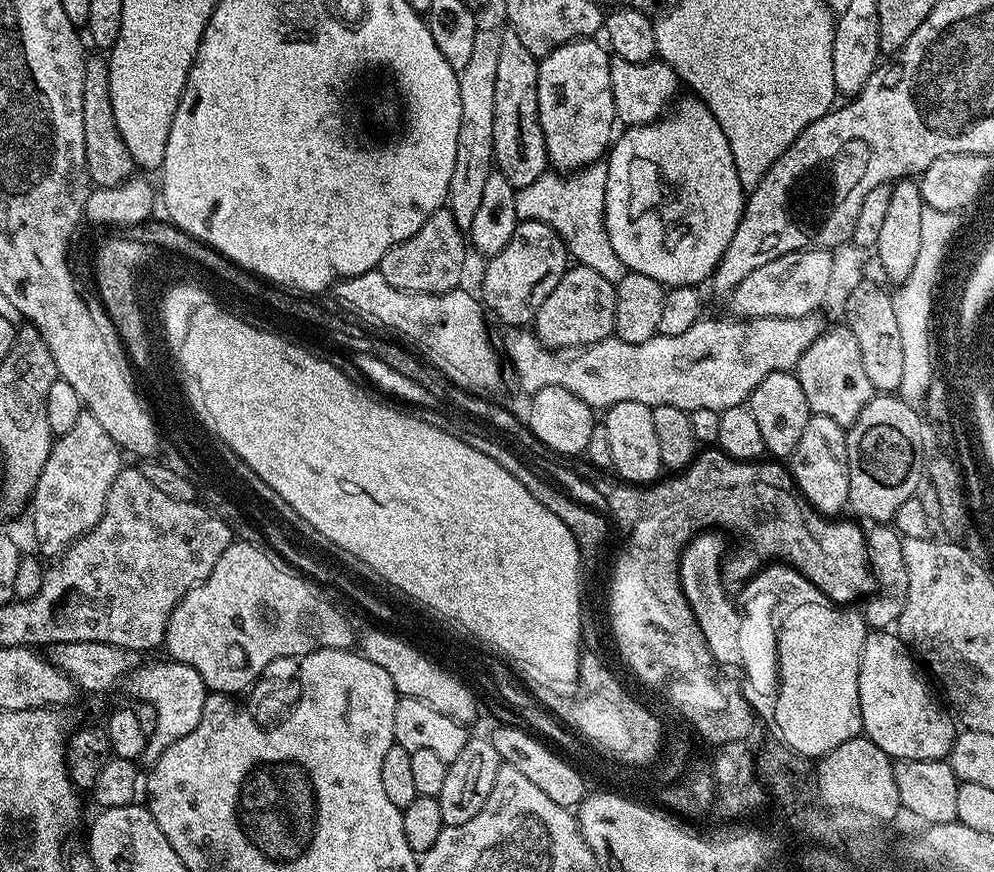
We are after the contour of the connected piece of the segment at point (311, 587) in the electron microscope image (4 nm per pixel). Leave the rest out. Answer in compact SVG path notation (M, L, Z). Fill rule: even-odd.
M236 540L214 562L214 570L201 584L194 585L178 602L166 626L163 647L180 664L198 670L209 693L243 694L260 679L274 658L310 654L319 648L351 649L358 636L352 624L323 596L321 585L286 563L271 551Z

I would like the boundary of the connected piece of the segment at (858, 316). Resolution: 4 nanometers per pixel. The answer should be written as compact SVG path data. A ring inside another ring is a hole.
M863 282L854 287L845 304L843 319L846 327L858 338L858 350L862 350L862 366L870 377L873 389L880 394L892 394L902 382L902 333L898 331L892 296L876 284Z

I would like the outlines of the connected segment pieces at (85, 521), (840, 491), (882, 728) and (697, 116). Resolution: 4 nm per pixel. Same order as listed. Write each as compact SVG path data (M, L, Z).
M87 410L81 412L71 430L53 439L46 466L42 466L42 474L30 501L32 532L36 535L41 557L59 557L100 521L106 510L110 486L114 486L114 478L118 478L122 467L120 456L122 450L114 438L106 434L98 418L94 418Z
M809 415L806 430L790 457L792 479L800 493L812 507L832 518L848 508L850 494L850 466L848 465L848 438L846 429L834 418Z
M872 630L864 640L858 670L858 698L860 699L860 723L863 735L882 746L893 761L898 760L943 760L952 749L958 731L953 717L946 711L945 705L932 697L926 681L920 677L921 669L916 669L917 661L907 644L892 630Z
M699 98L684 100L677 103L667 114L660 117L653 124L633 124L623 129L624 133L616 140L612 153L606 156L608 173L606 174L605 194L605 226L609 232L610 243L615 254L625 264L627 271L646 274L646 278L654 278L658 283L668 288L677 288L679 284L700 286L716 271L720 259L726 254L730 240L734 238L734 230L738 230L738 222L744 217L746 203L746 189L739 181L738 170L735 169L734 155L731 154L730 144L718 120L711 113L707 105Z

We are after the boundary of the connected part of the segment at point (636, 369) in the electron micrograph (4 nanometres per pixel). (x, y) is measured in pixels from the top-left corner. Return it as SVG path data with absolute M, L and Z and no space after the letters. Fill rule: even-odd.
M820 314L811 316L803 316L802 318L754 318L753 320L745 320L743 318L727 318L728 320L708 320L709 318L701 318L697 324L690 326L690 330L686 330L686 334L674 334L673 336L656 335L646 342L622 342L615 338L600 340L596 344L592 344L589 348L581 348L575 354L565 354L560 350L546 348L544 343L538 339L535 331L529 330L524 326L512 326L507 329L508 332L504 336L504 348L502 344L502 352L512 363L512 372L516 375L516 380L520 383L520 388L525 394L531 394L542 390L546 386L562 386L562 390L570 390L570 394L578 394L578 398L582 398L582 402L586 402L594 410L607 410L612 404L618 402L642 402L647 408L657 408L658 406L678 406L686 413L694 410L714 410L721 413L730 406L738 406L744 404L752 391L758 386L758 382L762 382L762 378L769 376L771 372L792 372L796 367L796 363L802 358L802 354L806 354L806 350L825 331L825 317Z

